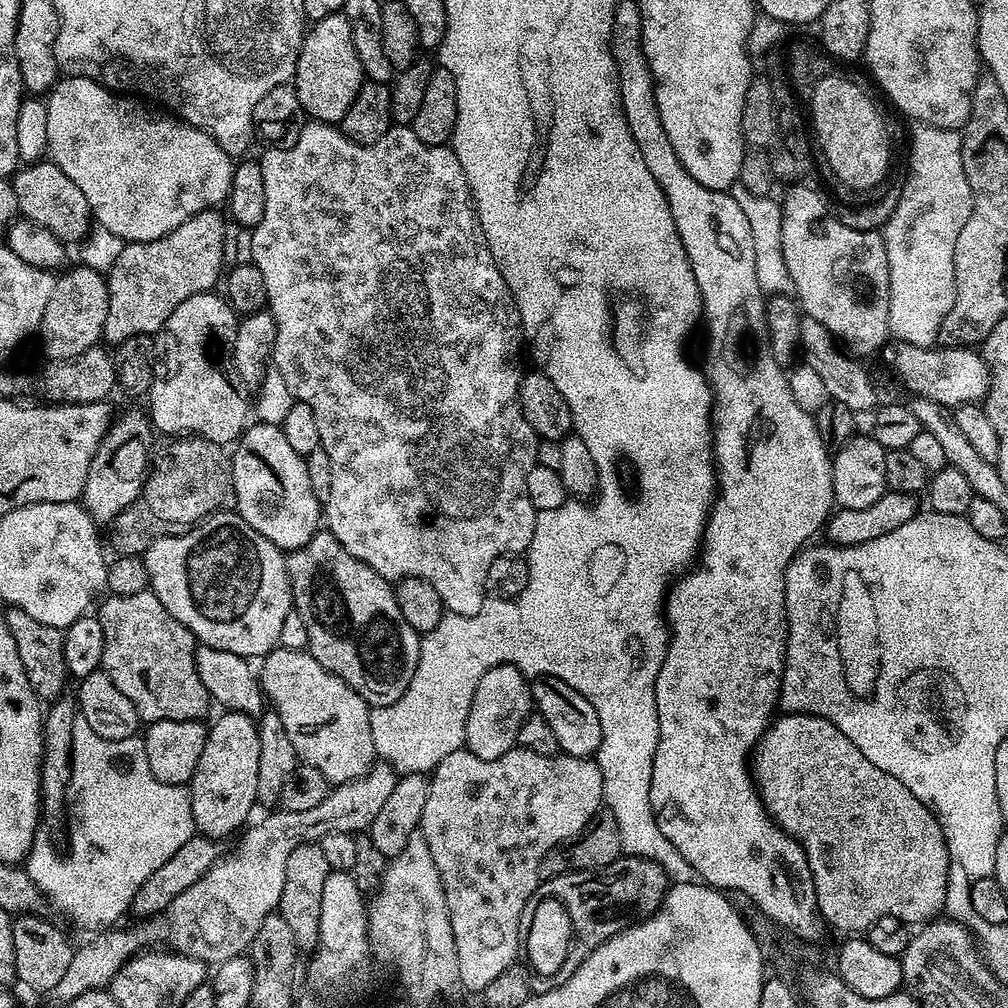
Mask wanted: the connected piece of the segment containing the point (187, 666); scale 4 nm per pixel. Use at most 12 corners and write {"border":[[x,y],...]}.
{"border":[[152,591],[105,595],[102,670],[141,721],[205,719],[198,641]]}

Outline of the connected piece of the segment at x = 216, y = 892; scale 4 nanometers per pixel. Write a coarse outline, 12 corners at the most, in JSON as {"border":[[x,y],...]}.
{"border":[[376,762],[310,810],[276,810],[170,902],[171,947],[245,955],[286,858],[367,833],[397,779]]}

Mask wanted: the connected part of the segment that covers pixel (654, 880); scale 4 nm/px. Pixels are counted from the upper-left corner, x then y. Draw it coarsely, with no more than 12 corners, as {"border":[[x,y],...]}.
{"border":[[637,856],[537,883],[568,920],[558,986],[670,887]]}

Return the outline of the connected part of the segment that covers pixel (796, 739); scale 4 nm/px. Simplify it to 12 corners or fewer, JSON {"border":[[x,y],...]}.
{"border":[[834,722],[751,753],[823,923],[941,915],[936,815]]}

